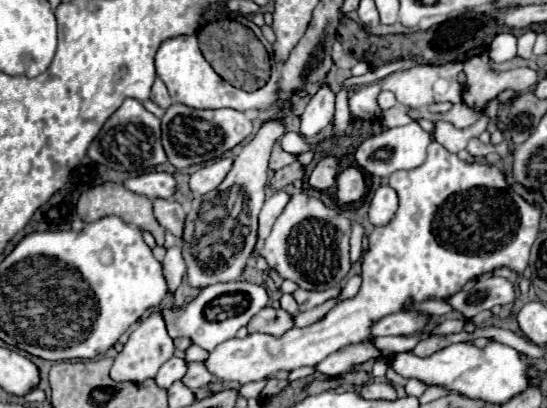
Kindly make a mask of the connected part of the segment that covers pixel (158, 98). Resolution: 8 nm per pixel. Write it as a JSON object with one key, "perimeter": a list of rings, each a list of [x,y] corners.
{"perimeter":[[[156,78],[156,82],[154,82],[154,86],[152,86],[152,94],[150,94],[150,98],[160,106],[160,108],[168,108],[170,104],[172,104],[172,100],[170,100],[170,94],[168,94],[168,90],[166,90],[166,86],[164,86],[164,82],[160,80],[160,78]]]}

